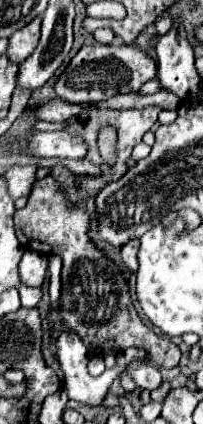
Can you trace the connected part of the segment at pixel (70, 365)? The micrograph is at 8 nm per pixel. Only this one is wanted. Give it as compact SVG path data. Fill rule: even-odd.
M61 333L59 335L59 341L57 341L57 355L59 355L59 363L61 363L61 369L65 373L65 381L67 381L67 393L73 401L79 401L79 403L85 403L85 405L91 405L91 407L101 407L105 397L107 397L107 391L111 387L111 383L115 381L115 377L119 375L119 371L123 371L127 367L127 363L135 361L141 357L141 361L147 361L147 355L143 349L127 349L127 351L121 351L117 355L117 367L113 369L105 369L103 375L99 377L91 377L87 373L87 363L89 363L89 353L83 345L83 341L79 341L79 337L75 337L75 333Z

